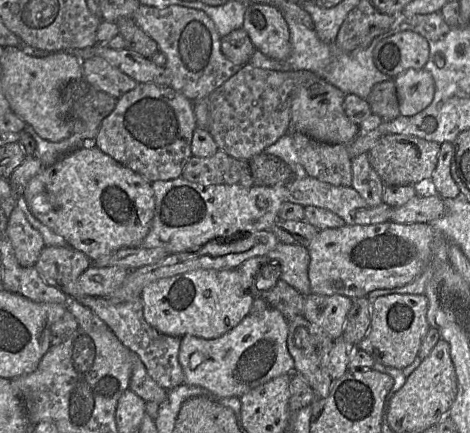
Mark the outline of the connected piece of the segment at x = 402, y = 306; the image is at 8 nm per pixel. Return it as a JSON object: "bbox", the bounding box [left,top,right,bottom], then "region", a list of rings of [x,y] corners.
{"bbox":[357,294,430,370],"region":[[[391,294],[377,297],[371,303],[371,323],[366,337],[357,348],[373,357],[375,363],[403,370],[418,356],[430,325],[427,321],[426,295]]]}

